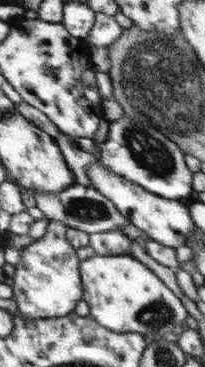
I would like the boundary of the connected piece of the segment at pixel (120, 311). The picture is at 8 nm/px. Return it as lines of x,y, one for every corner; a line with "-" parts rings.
96,254
82,262
82,278
84,281
84,300
91,308
91,315
103,326
122,333
165,334
179,333
186,328
189,310
183,300
147,266
133,255
99,255

